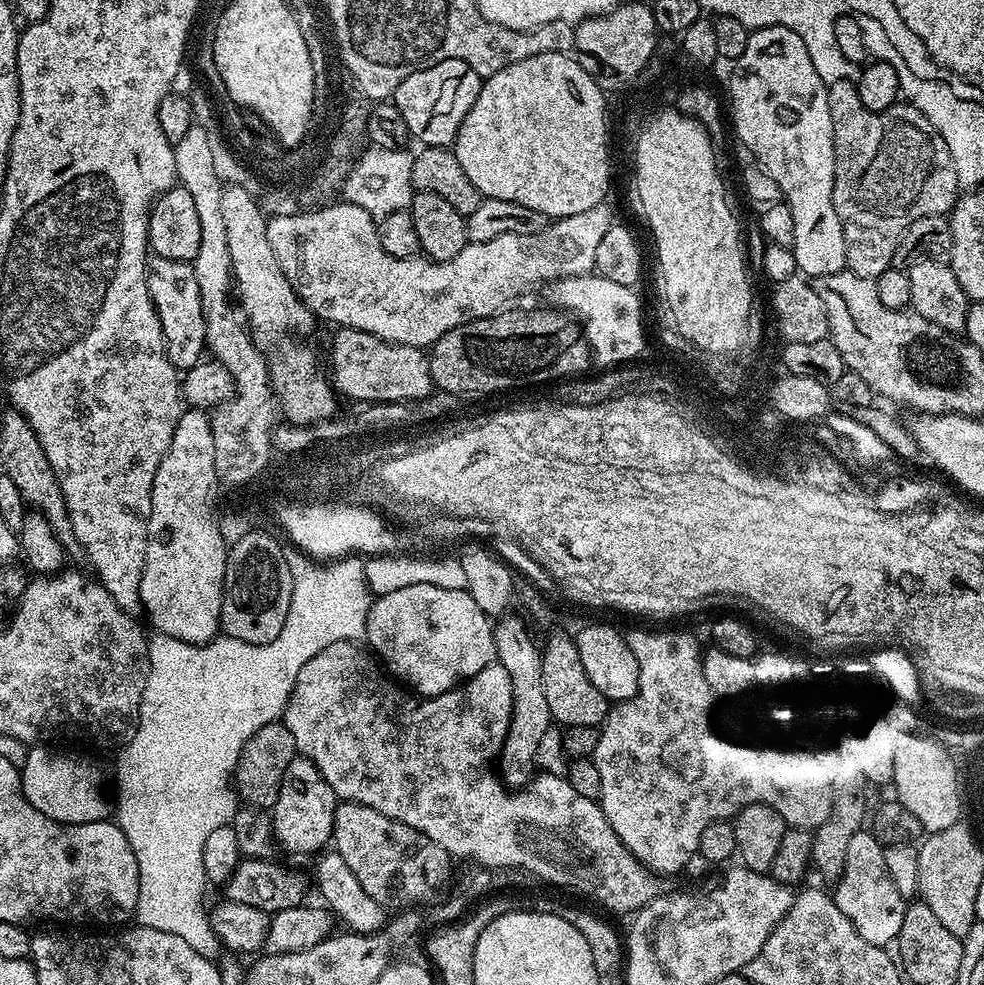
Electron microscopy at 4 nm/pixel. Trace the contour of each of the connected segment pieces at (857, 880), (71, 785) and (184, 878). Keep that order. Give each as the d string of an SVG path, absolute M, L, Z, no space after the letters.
M862 830L850 838L850 846L846 850L846 866L839 880L835 883L834 899L838 910L850 918L850 926L866 938L874 946L884 948L895 941L902 930L902 918L906 902L902 894L898 894L890 873L886 871L885 846L876 840L873 833Z
M29 747L26 762L20 769L22 790L30 806L42 810L46 818L60 824L85 824L109 819L110 800L104 797L104 776L99 766L68 752L55 752L52 748L55 747Z
M159 634L153 635L148 641L148 677L146 678L146 690L142 694L142 706L140 707L140 717L136 723L134 730L134 738L130 738L130 742L125 744L123 748L119 749L118 756L120 761L116 764L116 800L114 796L114 822L122 830L122 834L126 834L126 842L130 842L130 850L134 850L134 858L138 862L138 906L136 907L136 915L134 917L135 923L141 928L153 928L154 930L166 930L166 934L178 934L178 938L182 938L194 950L198 950L198 954L202 954L207 960L215 961L221 955L222 945L216 939L214 930L212 929L212 921L209 913L206 911L206 904L204 908L204 888L209 887L208 879L206 878L206 870L202 866L202 845L206 843L206 838L212 831L218 830L218 826L226 826L232 823L232 819L236 816L238 807L238 792L234 787L234 773L236 771L236 764L240 761L240 754L246 742L250 742L252 735L258 730L262 730L262 726L267 724L275 724L284 715L284 707L288 704L288 698L292 693L292 683L295 682L292 676L288 676L289 663L284 658L284 648L275 648L270 644L251 644L250 642L242 642L238 638L230 638L223 634L217 635L215 640L210 640L206 644L191 644L190 642L182 642L178 638L170 636L161 636Z

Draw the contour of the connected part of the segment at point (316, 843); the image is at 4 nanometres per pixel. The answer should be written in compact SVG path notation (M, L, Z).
M296 755L286 766L286 774L282 774L280 783L280 799L277 800L275 808L271 809L272 835L275 843L280 844L288 852L316 852L331 841L332 827L334 826L334 814L336 813L337 801L332 798L328 800L300 800L304 792L312 788L314 782L320 780L320 771L314 762L310 762L306 757Z

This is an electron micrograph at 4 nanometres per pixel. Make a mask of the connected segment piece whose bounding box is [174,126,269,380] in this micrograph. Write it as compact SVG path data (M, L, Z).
M193 126L186 130L186 134L180 140L175 141L174 147L177 181L188 191L190 198L194 198L194 210L198 210L198 226L202 228L198 254L190 263L194 270L194 278L198 278L198 290L202 294L202 318L206 326L204 342L207 351L226 370L232 368L230 372L236 372L240 380L244 380L244 376L252 376L252 372L256 372L256 376L269 376L265 353L258 347L241 313L234 307L233 297L232 300L228 297L234 292L234 277L230 250L226 242L226 226L222 223L222 181L214 172L213 155L210 154L206 131Z

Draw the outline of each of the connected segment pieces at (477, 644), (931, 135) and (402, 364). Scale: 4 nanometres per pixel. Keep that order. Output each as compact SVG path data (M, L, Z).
M415 584L390 590L373 601L364 612L367 647L381 656L383 667L401 685L421 697L448 692L496 660L493 621L466 590Z
M848 78L828 85L828 101L830 102L830 118L834 122L834 154L836 155L832 201L834 202L834 210L838 214L838 222L842 222L842 234L846 242L844 266L847 271L858 274L858 278L875 280L887 268L893 267L896 259L896 248L900 245L900 239L912 227L914 222L918 222L918 218L948 216L951 213L952 208L956 205L962 185L958 182L958 174L954 170L954 158L950 158L950 150L946 146L946 142L936 134L934 126L930 126L930 122L911 102L897 102L881 112L871 112L866 110L866 106L862 106L862 98L858 98L858 90L855 83Z
M337 327L333 332L326 368L332 387L341 397L349 396L365 405L399 404L417 402L434 392L425 349L388 342L357 328Z

